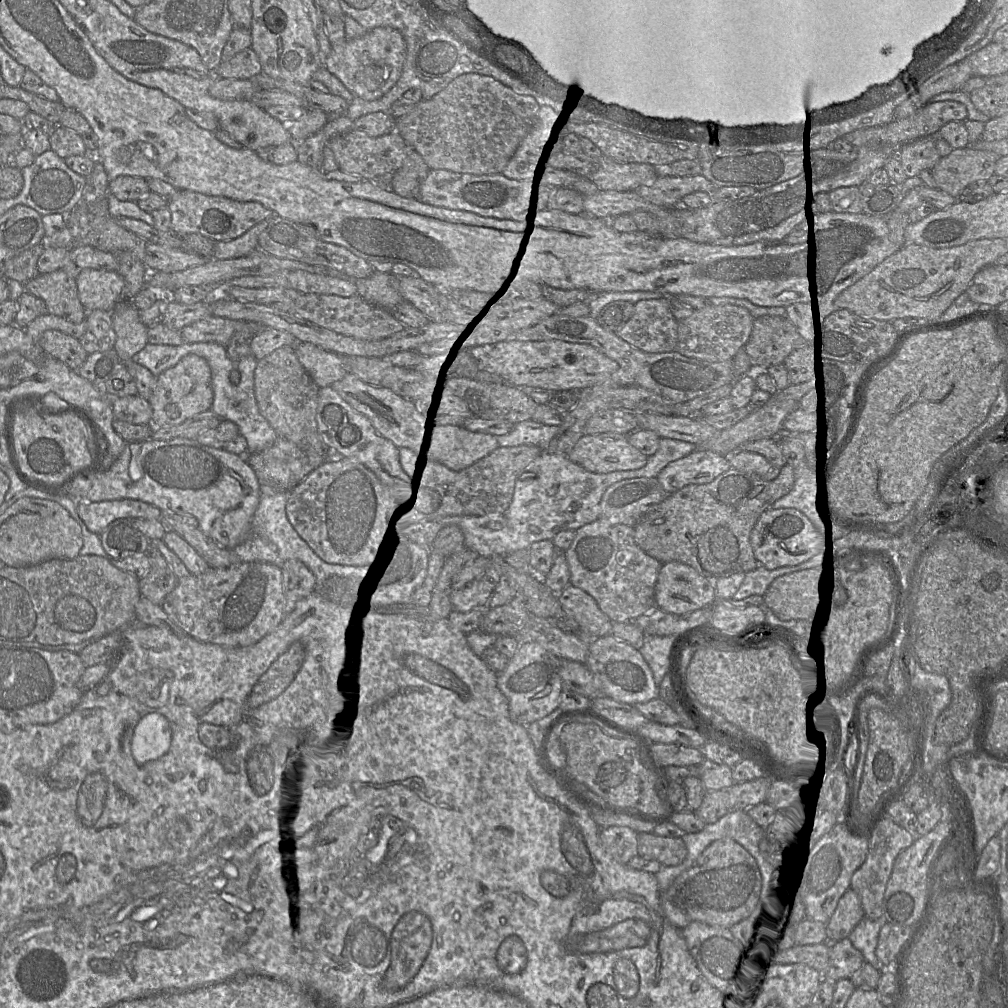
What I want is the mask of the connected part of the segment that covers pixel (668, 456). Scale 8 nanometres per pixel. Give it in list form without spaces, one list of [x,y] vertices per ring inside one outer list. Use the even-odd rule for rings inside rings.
[[[659,438],[657,451],[647,457],[646,464],[636,470],[622,471],[631,478],[652,478],[657,477],[658,473],[669,463],[690,454],[696,446],[690,442],[685,442],[671,438]]]

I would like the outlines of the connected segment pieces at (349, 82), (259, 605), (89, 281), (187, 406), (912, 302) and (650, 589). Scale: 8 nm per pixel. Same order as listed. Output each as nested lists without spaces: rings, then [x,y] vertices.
[[[378,27],[356,39],[345,39],[331,46],[324,66],[352,94],[365,101],[373,101],[386,94],[398,81],[405,60],[405,41],[390,27]]]
[[[240,562],[227,568],[210,567],[200,575],[179,578],[161,608],[186,634],[224,647],[245,647],[274,631],[285,617],[281,569],[268,562]]]
[[[85,268],[77,276],[76,285],[86,311],[112,311],[119,301],[124,300],[124,280],[113,270]]]
[[[189,354],[175,366],[158,375],[156,379],[155,390],[148,400],[152,407],[151,422],[156,427],[177,425],[196,414],[211,409],[213,402],[211,369],[204,358]]]
[[[984,238],[950,248],[931,248],[905,243],[874,270],[845,290],[838,308],[848,308],[857,315],[892,322],[898,318],[939,319],[963,292],[974,275],[1006,253],[1004,238]]]
[[[600,518],[580,527],[565,552],[571,578],[570,584],[584,590],[595,598],[601,610],[612,622],[634,622],[656,606],[655,586],[662,564],[644,552],[634,540],[634,528],[627,525],[609,525]]]

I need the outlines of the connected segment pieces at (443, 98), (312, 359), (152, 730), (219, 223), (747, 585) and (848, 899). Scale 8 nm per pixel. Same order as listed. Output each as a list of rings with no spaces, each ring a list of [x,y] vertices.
[[[468,73],[458,76],[431,99],[420,101],[409,113],[395,119],[394,131],[401,136],[407,146],[414,149],[423,158],[428,168],[431,170],[443,169],[455,173],[474,175],[501,174],[516,152],[521,141],[533,127],[539,108],[540,107],[535,99],[530,96],[517,94],[510,88],[502,85],[500,82],[494,80],[489,76]]]
[[[297,342],[295,353],[319,388],[331,387],[347,373],[344,357],[312,343]]]
[[[149,713],[142,717],[136,725],[131,741],[133,759],[144,757],[161,758],[171,745],[171,728],[168,720],[159,713]]]
[[[178,190],[168,201],[168,208],[171,214],[171,232],[181,237],[189,234],[201,234],[215,242],[238,238],[256,224],[269,219],[273,213],[258,202],[239,202],[189,190]]]
[[[759,565],[755,570],[745,573],[744,580],[733,595],[732,600],[745,599],[751,595],[763,596],[775,578],[802,568],[802,565],[788,565],[775,569],[767,569]]]
[[[849,888],[840,898],[833,915],[827,923],[827,942],[837,942],[848,938],[864,916],[859,895]]]

